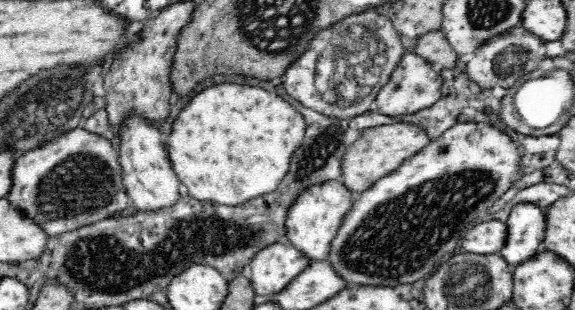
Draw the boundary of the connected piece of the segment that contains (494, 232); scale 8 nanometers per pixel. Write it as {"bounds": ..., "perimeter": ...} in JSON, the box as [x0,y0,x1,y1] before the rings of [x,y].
{"bounds":[459,219,507,254],"perimeter":[[[497,219],[485,221],[466,232],[459,245],[465,249],[465,252],[473,254],[500,254],[506,245],[507,235],[507,222]]]}

